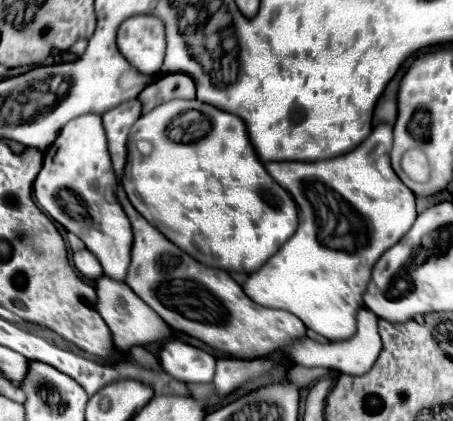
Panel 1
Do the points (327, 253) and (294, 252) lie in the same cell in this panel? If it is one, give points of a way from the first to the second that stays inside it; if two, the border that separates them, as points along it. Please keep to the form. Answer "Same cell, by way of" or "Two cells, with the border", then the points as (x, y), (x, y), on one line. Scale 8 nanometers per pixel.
Same cell, by way of (310, 256)

